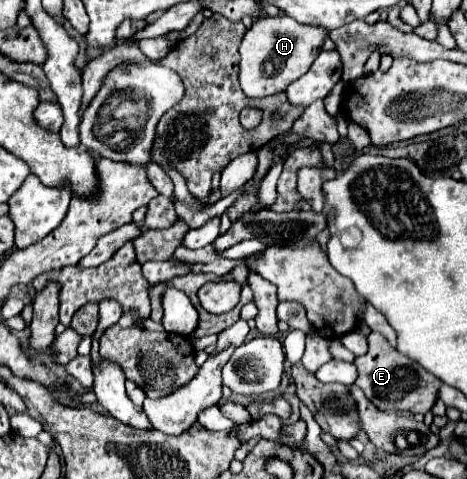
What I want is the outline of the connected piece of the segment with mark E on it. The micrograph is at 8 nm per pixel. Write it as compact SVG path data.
M372 332L368 336L368 344L368 352L354 360L358 368L358 378L354 384L358 384L380 410L406 410L412 414L426 414L436 402L442 382L432 378L432 374L428 374L428 370L424 370L416 360L394 350L382 334Z

